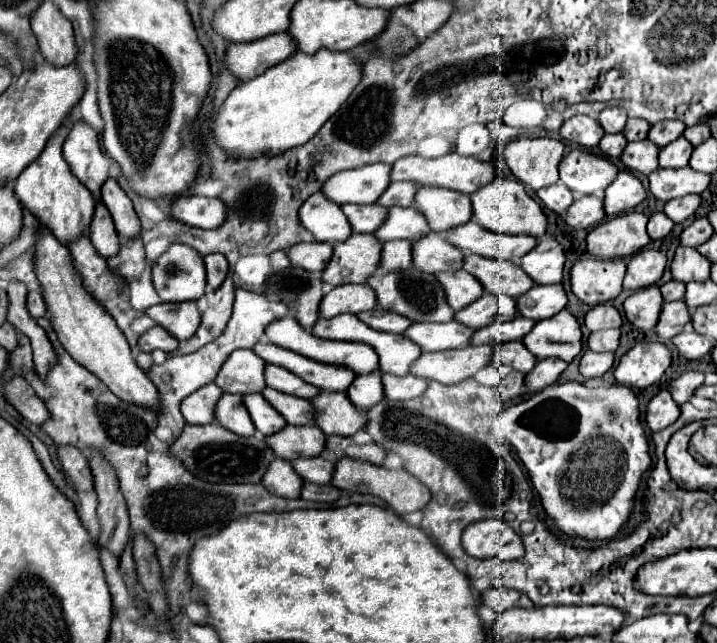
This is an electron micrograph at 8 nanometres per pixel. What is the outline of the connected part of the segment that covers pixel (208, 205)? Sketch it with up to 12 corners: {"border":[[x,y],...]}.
{"border":[[181,196],[173,216],[213,230],[227,218],[219,198]]}

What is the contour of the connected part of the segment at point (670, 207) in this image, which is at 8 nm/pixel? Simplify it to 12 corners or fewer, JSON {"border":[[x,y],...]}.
{"border":[[683,196],[665,204],[673,222],[685,222],[701,206],[701,196]]}

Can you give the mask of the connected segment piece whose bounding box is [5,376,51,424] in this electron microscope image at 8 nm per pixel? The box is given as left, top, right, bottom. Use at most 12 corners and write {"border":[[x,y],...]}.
{"border":[[21,376],[5,384],[5,398],[33,424],[51,418],[45,402]]}

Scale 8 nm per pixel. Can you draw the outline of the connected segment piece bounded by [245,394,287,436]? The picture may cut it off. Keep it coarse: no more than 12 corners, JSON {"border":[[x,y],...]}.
{"border":[[261,394],[245,396],[245,406],[263,436],[279,432],[285,418]]}

